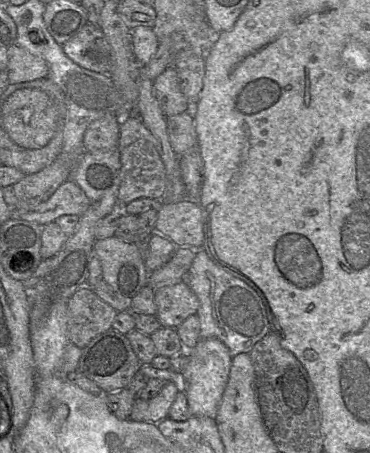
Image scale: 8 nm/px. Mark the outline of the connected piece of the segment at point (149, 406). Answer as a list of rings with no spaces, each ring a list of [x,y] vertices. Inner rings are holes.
[[[169,381],[161,391],[151,399],[143,400],[137,396],[129,419],[138,422],[158,424],[163,419],[169,417],[171,405],[180,390],[180,382]]]

